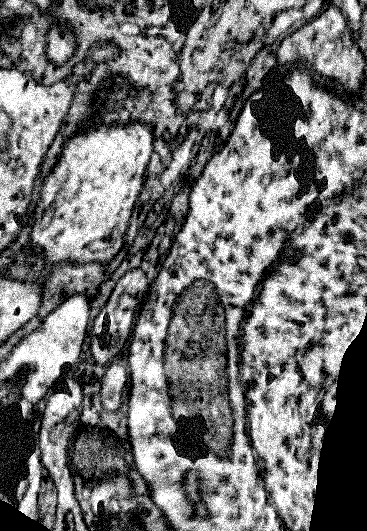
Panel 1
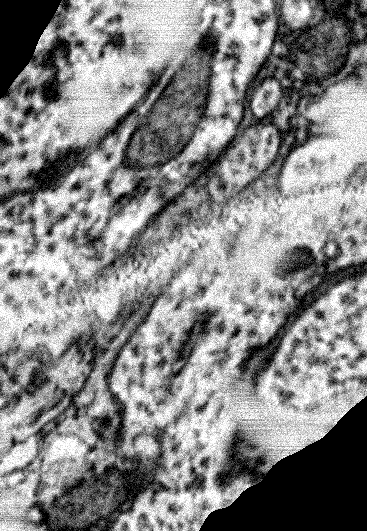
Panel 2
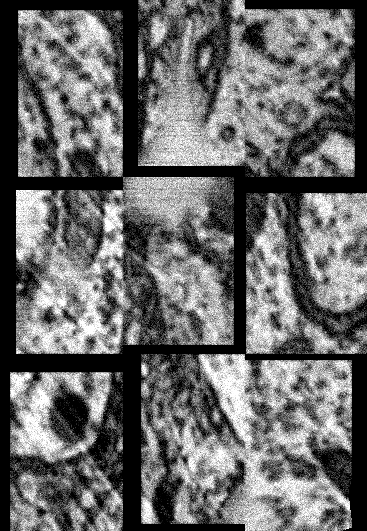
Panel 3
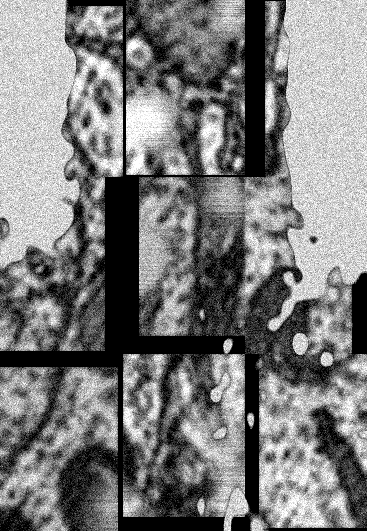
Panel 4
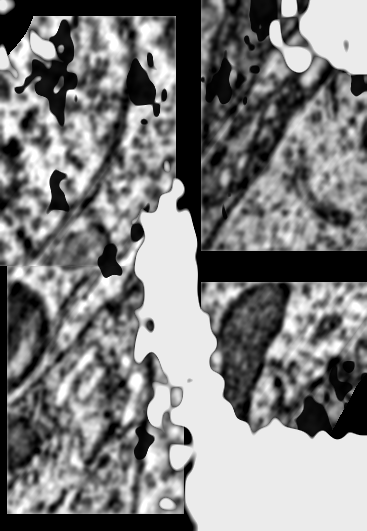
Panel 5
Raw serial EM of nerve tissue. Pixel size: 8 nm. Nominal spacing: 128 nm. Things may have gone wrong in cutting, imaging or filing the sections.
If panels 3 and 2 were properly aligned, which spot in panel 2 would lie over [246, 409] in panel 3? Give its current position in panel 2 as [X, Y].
[153, 461]

